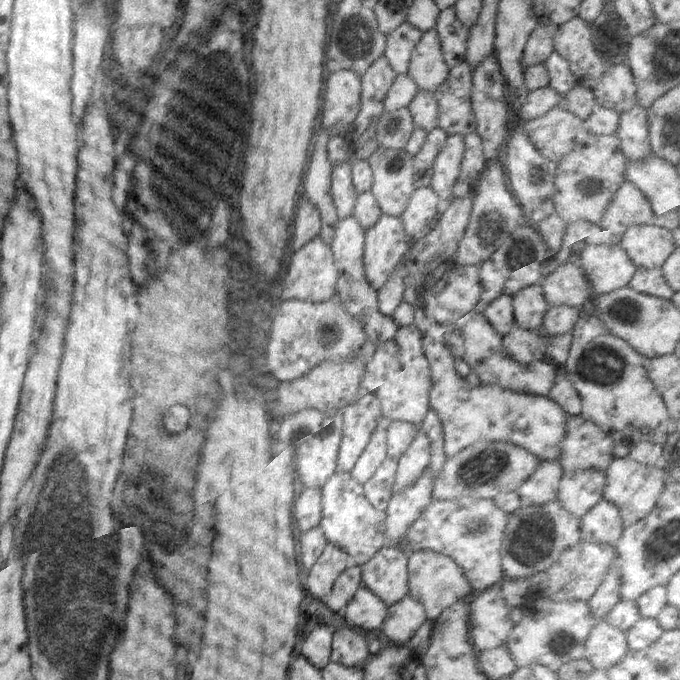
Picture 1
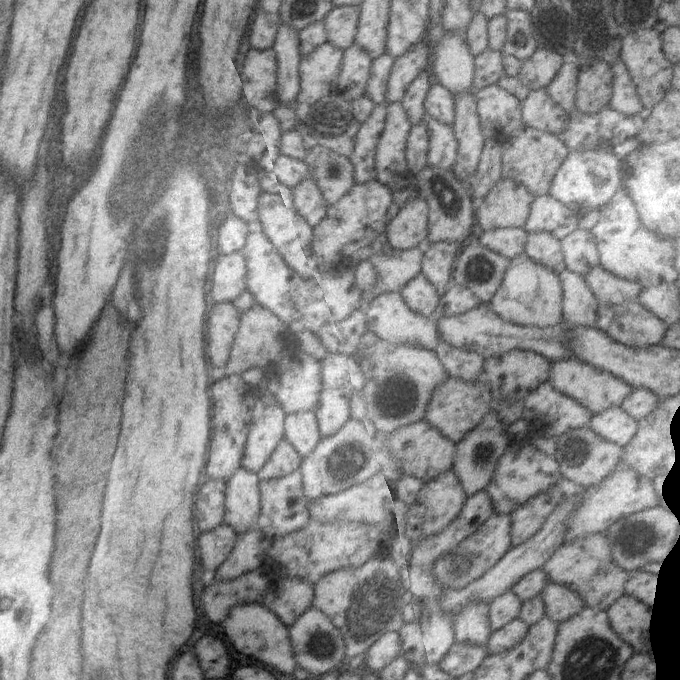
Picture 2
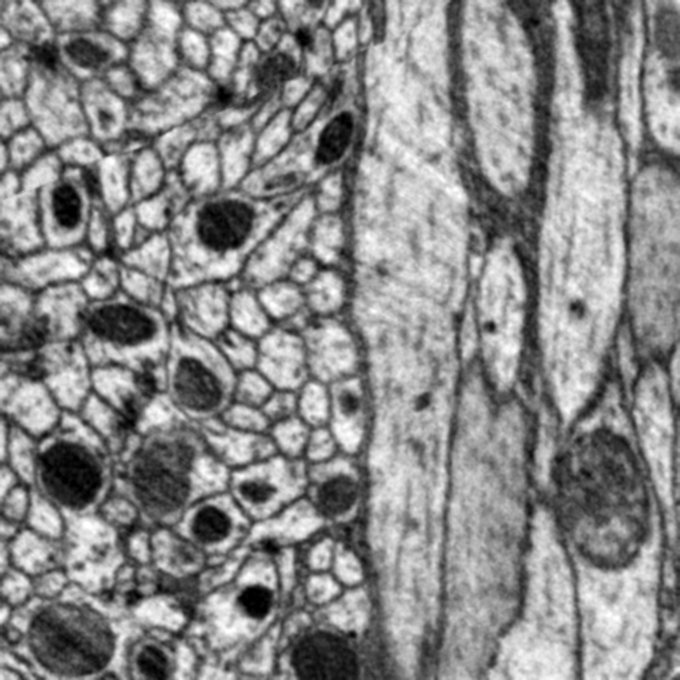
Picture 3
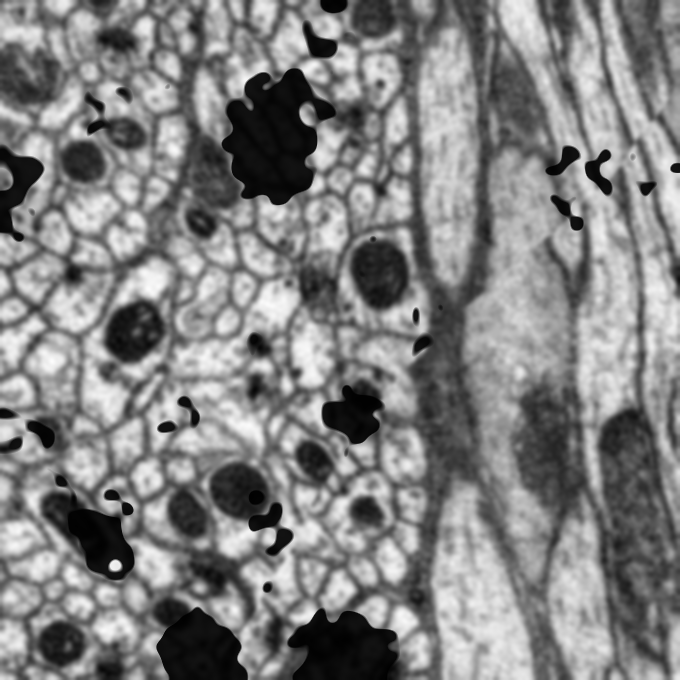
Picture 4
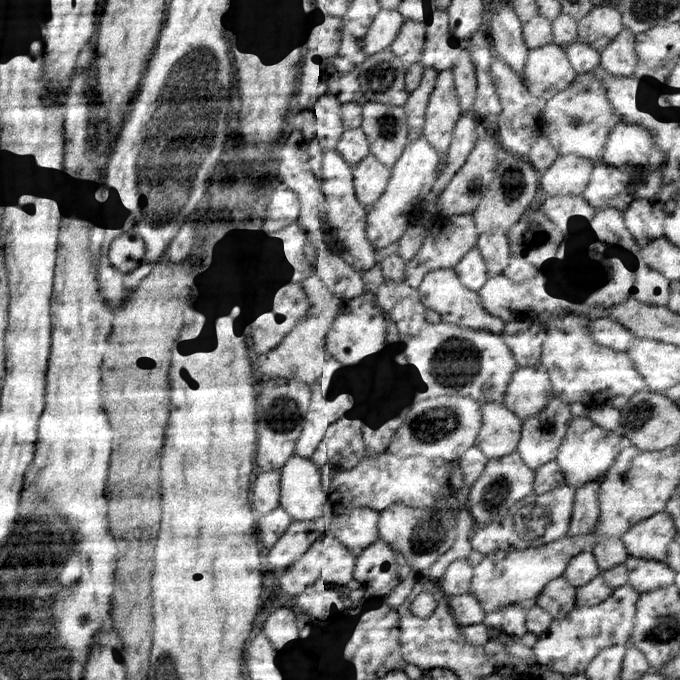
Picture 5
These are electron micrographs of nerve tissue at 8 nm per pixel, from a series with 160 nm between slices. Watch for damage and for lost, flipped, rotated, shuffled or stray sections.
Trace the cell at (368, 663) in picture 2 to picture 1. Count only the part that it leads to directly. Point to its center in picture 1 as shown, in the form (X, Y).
(490, 620)

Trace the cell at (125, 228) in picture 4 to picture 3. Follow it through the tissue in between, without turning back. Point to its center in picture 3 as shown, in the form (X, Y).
(85, 153)

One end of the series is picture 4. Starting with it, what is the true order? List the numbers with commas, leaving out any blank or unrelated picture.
4, 1, 5, 2, 3

